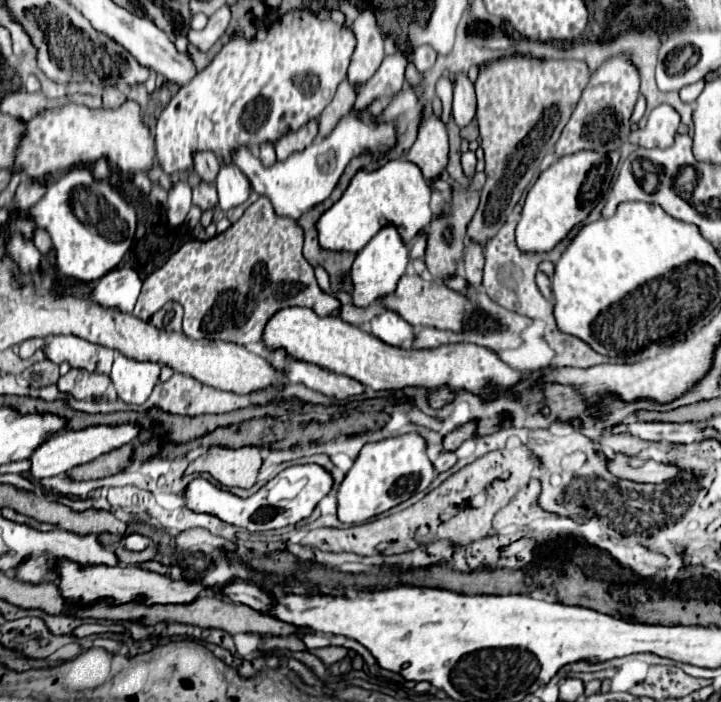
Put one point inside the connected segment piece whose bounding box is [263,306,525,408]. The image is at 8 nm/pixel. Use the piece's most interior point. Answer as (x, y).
(329, 342)

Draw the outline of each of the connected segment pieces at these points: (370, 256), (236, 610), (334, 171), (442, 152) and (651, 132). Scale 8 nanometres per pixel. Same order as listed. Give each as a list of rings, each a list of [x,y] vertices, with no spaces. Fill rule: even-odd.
[[[395,226],[381,228],[369,244],[355,256],[353,268],[351,268],[351,280],[353,280],[353,300],[357,306],[367,306],[375,302],[377,298],[391,294],[399,282],[399,278],[405,274],[409,264],[409,248],[401,240],[401,234]]]
[[[203,594],[199,596],[193,604],[155,604],[155,606],[145,606],[141,602],[131,602],[131,604],[123,604],[123,606],[113,606],[111,600],[103,600],[91,608],[75,608],[75,614],[79,618],[109,618],[109,620],[133,620],[133,622],[143,622],[143,624],[157,624],[157,622],[181,622],[181,624],[193,624],[199,628],[219,628],[225,630],[229,634],[237,634],[237,632],[255,632],[261,636],[289,636],[293,632],[297,632],[295,626],[285,624],[281,620],[275,620],[271,616],[263,616],[243,604],[233,604],[227,602],[219,596],[213,594]]]
[[[349,114],[341,118],[341,122],[327,138],[317,138],[313,144],[309,144],[301,152],[295,152],[285,162],[275,162],[273,166],[265,168],[249,148],[235,148],[231,152],[231,162],[247,176],[253,192],[267,196],[273,202],[273,208],[279,216],[299,218],[315,204],[321,204],[329,198],[329,194],[337,186],[339,176],[343,174],[345,166],[353,156],[365,150],[373,150],[377,152],[377,156],[381,156],[387,150],[387,140],[395,140],[393,122],[375,126],[369,120],[359,120],[353,114]]]
[[[429,108],[423,110],[419,134],[415,144],[405,152],[405,158],[413,164],[417,164],[427,180],[437,178],[439,172],[447,164],[447,130],[443,120]]]
[[[661,104],[651,110],[645,130],[631,132],[631,142],[643,148],[667,148],[673,144],[673,136],[679,128],[679,114],[675,108]]]

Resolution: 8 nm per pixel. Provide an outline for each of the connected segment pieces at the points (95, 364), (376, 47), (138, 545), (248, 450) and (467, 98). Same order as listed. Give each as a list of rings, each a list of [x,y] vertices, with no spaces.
[[[51,336],[47,340],[45,352],[51,362],[69,362],[71,368],[83,368],[89,372],[111,372],[114,362],[113,350],[87,342],[79,336]]]
[[[361,10],[359,18],[353,22],[353,34],[357,38],[355,52],[349,64],[349,82],[365,84],[383,62],[383,34],[377,26],[375,14],[371,10]]]
[[[129,534],[123,538],[123,544],[127,550],[133,550],[133,552],[141,552],[145,550],[149,544],[151,544],[151,538],[147,536],[141,536],[141,534]]]
[[[213,446],[209,448],[207,454],[193,460],[185,474],[209,472],[223,486],[251,488],[257,482],[261,464],[263,458],[259,446],[243,446],[243,448]]]
[[[467,75],[457,76],[453,82],[452,115],[457,126],[467,126],[475,116],[475,90]]]

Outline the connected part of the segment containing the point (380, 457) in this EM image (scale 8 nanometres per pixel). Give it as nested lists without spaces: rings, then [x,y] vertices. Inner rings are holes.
[[[411,432],[379,442],[369,442],[361,448],[351,470],[345,474],[339,492],[337,518],[347,524],[363,524],[365,520],[391,510],[393,506],[409,500],[417,492],[425,492],[435,478],[435,468],[427,456],[427,442],[421,434]]]

